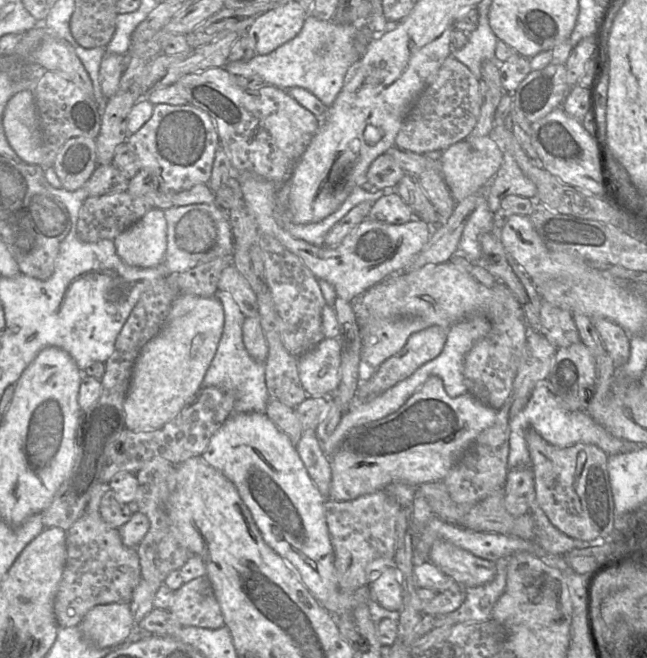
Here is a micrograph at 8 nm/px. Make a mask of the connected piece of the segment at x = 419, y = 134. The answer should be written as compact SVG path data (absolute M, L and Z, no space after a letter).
M449 56L414 101L396 136L395 146L422 155L431 151L444 151L469 138L480 113L479 81L466 66Z

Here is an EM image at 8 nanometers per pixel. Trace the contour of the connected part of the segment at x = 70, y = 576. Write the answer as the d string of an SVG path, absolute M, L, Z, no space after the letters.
M99 512L83 515L66 531L66 563L54 600L58 626L80 626L86 614L98 605L129 604L140 576L137 549L123 544L118 528L104 522Z

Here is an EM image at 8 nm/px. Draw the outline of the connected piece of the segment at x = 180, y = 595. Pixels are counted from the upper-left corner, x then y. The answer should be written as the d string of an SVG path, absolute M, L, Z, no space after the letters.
M204 576L184 583L174 592L168 611L182 626L224 627L224 617L210 580Z

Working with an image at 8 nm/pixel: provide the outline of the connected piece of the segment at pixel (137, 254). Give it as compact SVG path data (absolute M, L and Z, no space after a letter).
M151 209L113 242L117 254L126 264L143 268L159 265L167 248L164 210Z

